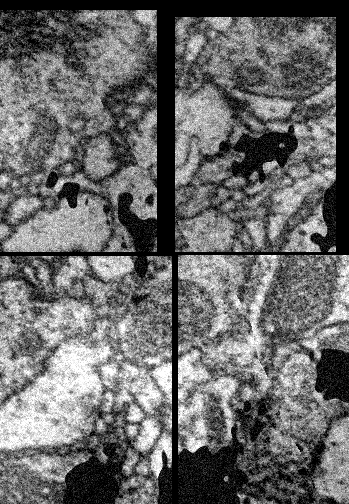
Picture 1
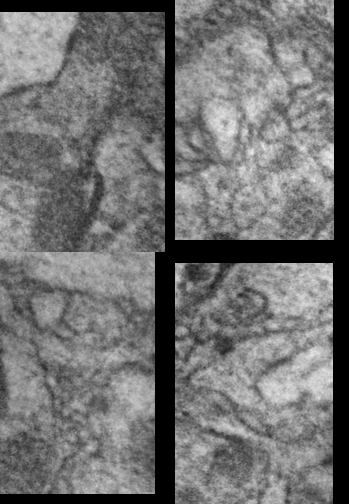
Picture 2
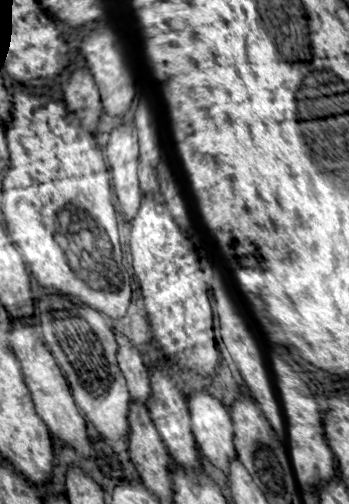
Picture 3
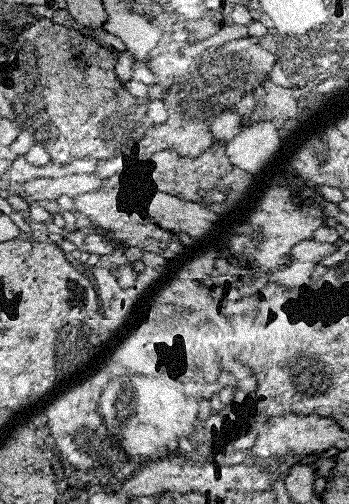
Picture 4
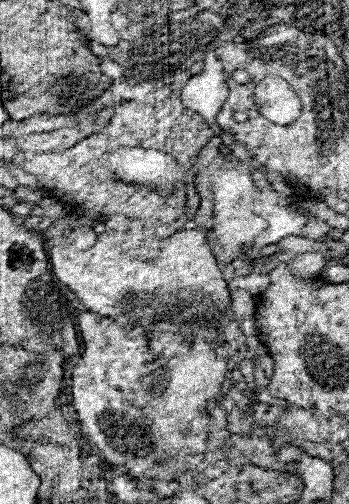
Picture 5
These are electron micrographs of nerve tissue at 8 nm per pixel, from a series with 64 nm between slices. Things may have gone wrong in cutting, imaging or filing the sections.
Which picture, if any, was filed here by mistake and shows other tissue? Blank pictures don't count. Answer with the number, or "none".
3

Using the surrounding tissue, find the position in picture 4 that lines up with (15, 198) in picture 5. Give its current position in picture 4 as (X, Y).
(63, 235)

